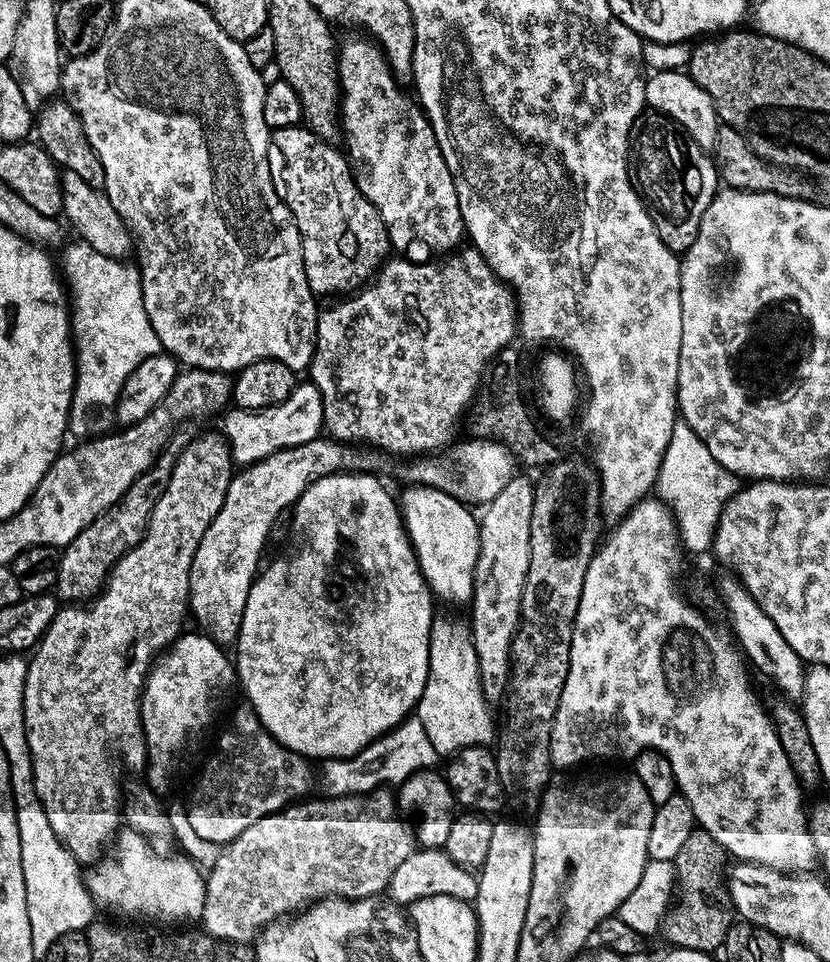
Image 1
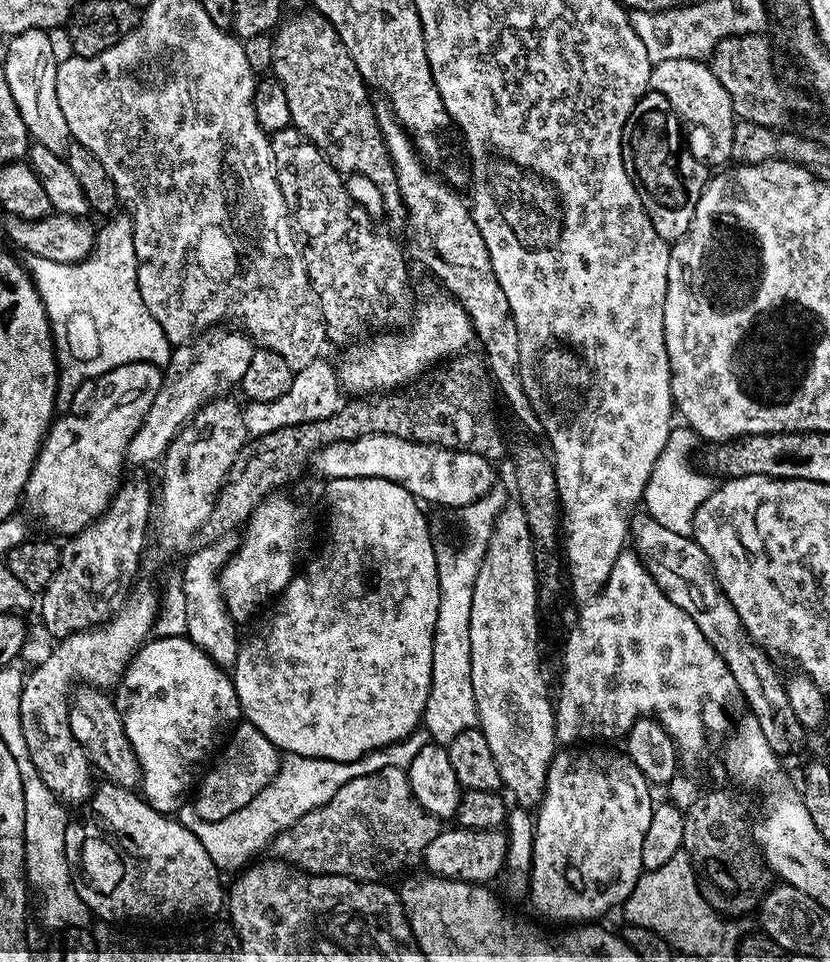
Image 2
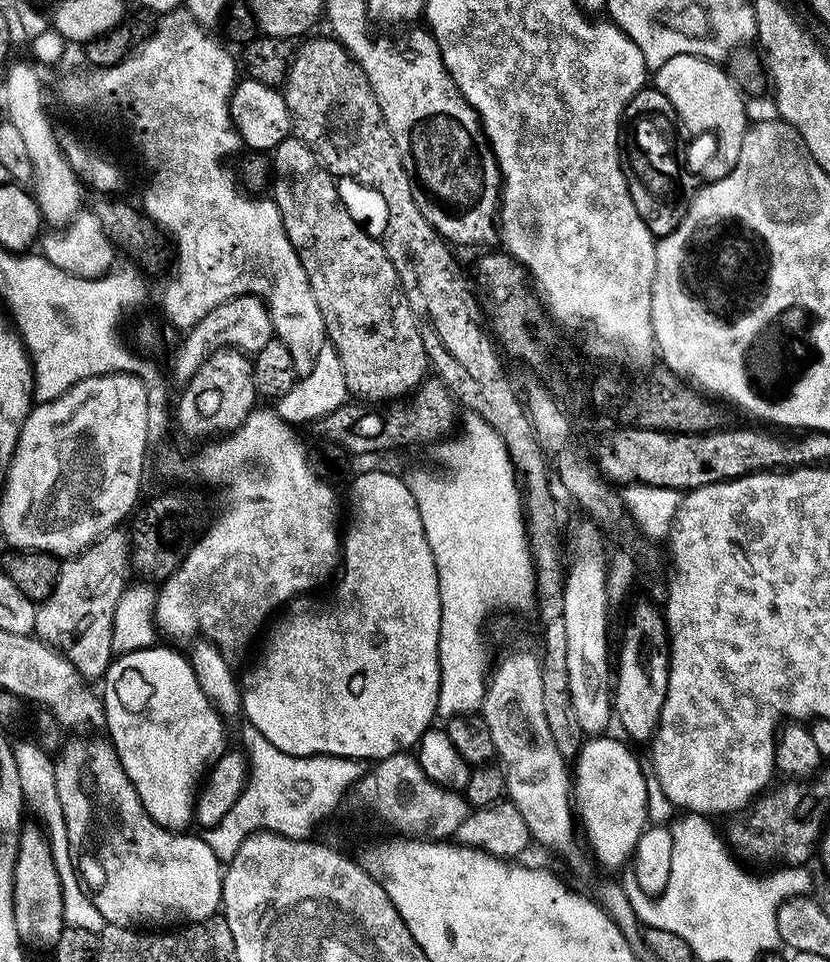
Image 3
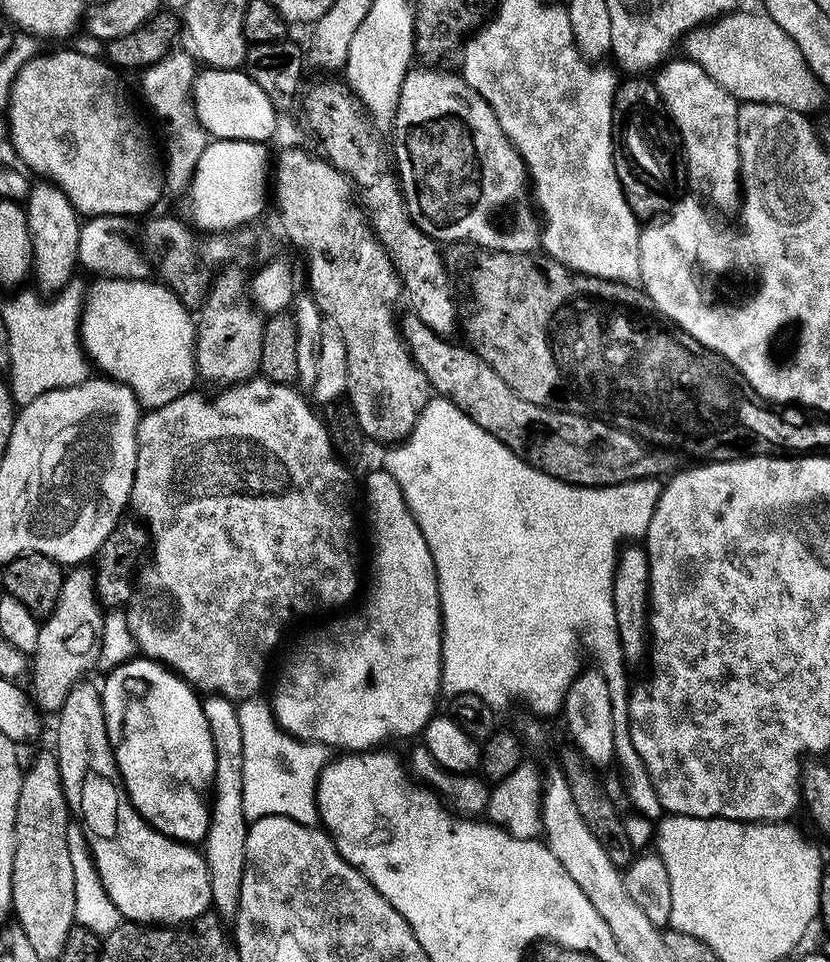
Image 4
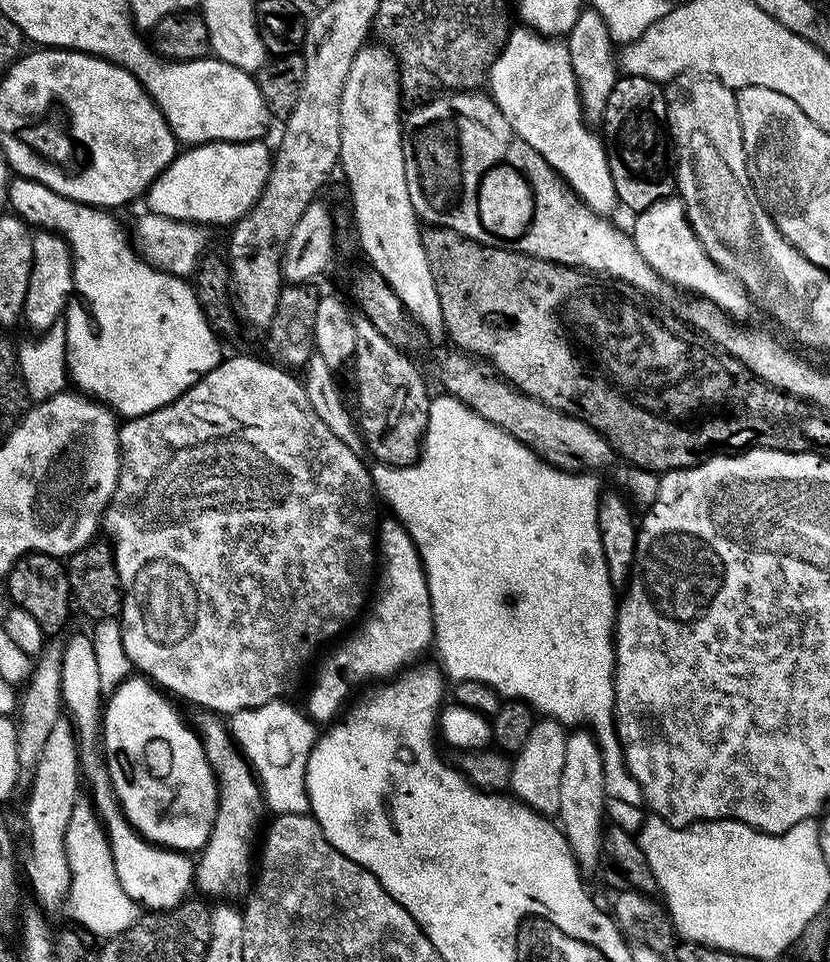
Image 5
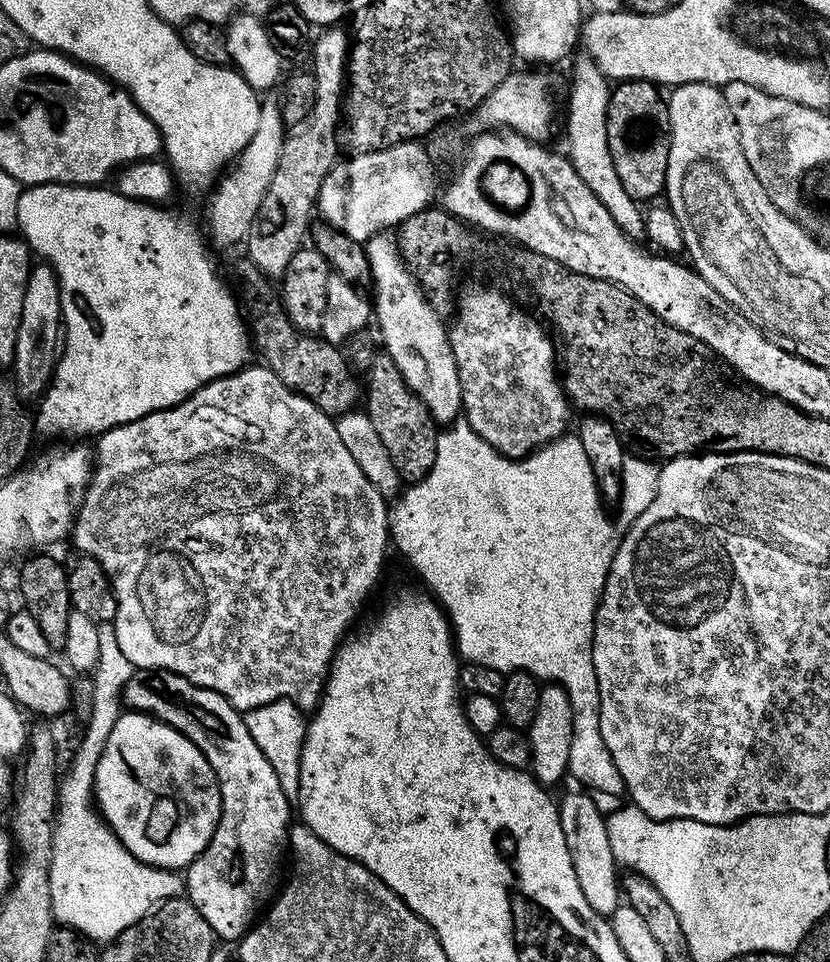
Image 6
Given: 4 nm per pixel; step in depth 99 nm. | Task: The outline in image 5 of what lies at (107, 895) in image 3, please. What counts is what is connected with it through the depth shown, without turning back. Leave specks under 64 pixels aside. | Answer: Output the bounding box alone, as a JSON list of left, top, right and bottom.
[60,635,194,912]

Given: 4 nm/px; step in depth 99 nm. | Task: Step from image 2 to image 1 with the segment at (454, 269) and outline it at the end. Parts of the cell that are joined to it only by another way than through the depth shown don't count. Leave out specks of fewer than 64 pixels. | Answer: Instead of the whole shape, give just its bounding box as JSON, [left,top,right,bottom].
[338,34,466,254]

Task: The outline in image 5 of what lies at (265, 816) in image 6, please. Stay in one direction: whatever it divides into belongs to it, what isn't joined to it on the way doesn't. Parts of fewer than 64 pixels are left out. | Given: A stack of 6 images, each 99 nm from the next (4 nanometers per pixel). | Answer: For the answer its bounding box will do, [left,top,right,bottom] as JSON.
[194,710,266,898]

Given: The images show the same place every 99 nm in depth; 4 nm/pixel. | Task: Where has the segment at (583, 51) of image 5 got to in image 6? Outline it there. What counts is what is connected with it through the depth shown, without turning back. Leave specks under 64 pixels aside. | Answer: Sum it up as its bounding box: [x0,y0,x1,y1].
[564,55,646,238]

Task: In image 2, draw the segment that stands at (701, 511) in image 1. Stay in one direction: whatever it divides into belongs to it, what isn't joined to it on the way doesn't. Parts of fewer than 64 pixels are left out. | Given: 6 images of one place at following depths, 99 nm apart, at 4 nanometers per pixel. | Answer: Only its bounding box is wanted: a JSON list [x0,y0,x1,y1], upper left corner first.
[642,427,714,536]

